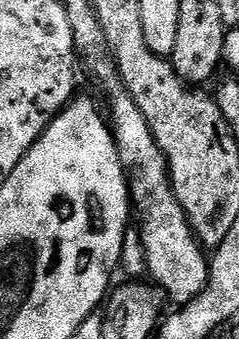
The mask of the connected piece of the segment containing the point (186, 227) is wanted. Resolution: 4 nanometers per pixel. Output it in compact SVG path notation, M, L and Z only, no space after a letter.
M72 18L71 28L75 38L75 49L80 60L87 62L89 70L95 74L95 79L103 83L107 91L115 91L111 95L111 115L109 111L109 126L115 136L115 147L119 150L119 160L123 162L124 172L129 180L129 194L137 219L143 222L141 232L144 247L144 257L147 262L147 272L150 282L160 292L164 291L175 305L192 303L207 287L211 276L211 264L204 248L200 246L191 232L189 221L177 201L171 188L171 177L167 174L167 159L162 149L155 144L153 133L133 97L127 91L120 89L121 84L117 74L115 60L107 50L107 42L94 18Z

